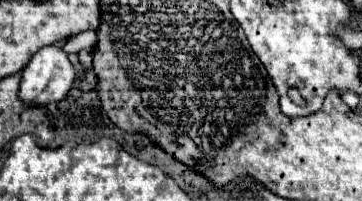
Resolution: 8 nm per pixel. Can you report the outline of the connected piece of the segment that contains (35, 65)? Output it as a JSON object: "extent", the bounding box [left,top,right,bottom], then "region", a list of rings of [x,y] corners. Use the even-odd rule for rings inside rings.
{"extent":[20,45,76,105],"region":[[[46,45],[22,71],[20,97],[30,105],[46,105],[62,101],[72,83],[76,81],[76,69],[60,45]]]}

